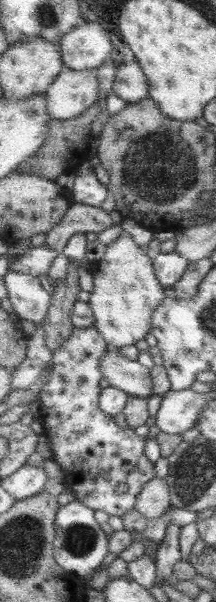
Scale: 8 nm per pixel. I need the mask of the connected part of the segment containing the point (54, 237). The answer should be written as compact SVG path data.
M73 201L60 224L47 233L45 243L51 249L63 252L73 235L89 232L98 234L113 225L111 215L100 206Z

